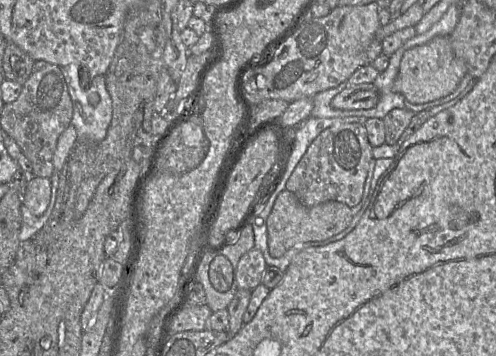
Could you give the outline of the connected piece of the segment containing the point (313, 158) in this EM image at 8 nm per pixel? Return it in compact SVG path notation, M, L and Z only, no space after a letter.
M338 123L322 131L309 145L287 181L286 188L305 206L326 201L339 201L350 208L362 198L369 173L373 173L376 159L372 155L363 123Z

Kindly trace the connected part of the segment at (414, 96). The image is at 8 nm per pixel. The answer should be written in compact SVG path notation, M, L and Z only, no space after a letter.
M438 36L428 43L411 48L404 53L393 91L404 95L412 104L425 104L451 94L466 74L467 67L455 55L449 36Z

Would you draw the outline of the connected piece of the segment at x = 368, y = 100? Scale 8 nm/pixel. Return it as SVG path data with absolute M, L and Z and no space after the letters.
M374 83L353 84L332 99L332 106L340 110L372 109L379 101Z

